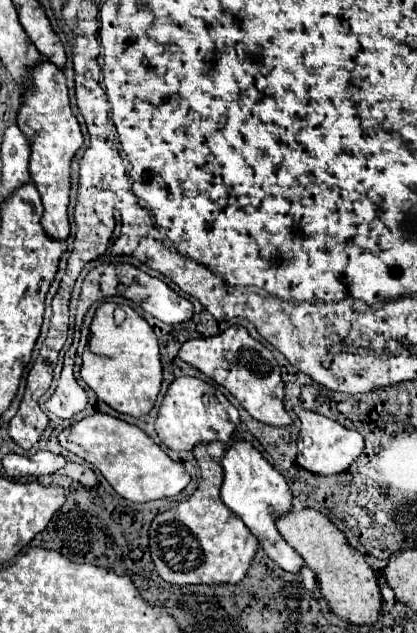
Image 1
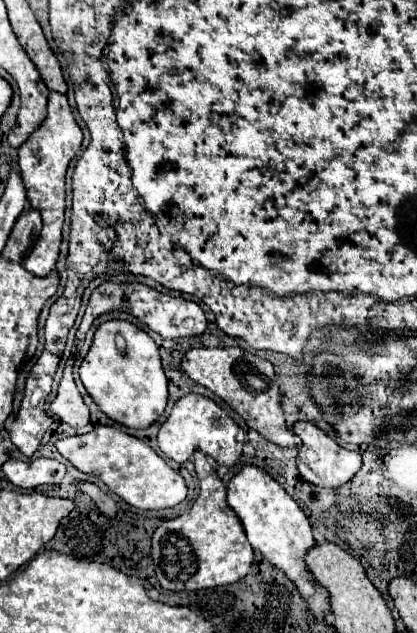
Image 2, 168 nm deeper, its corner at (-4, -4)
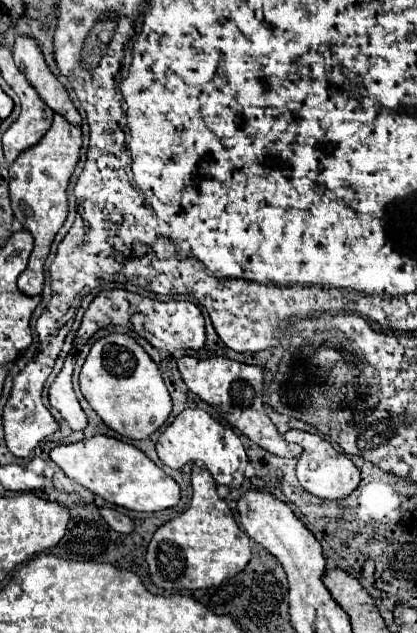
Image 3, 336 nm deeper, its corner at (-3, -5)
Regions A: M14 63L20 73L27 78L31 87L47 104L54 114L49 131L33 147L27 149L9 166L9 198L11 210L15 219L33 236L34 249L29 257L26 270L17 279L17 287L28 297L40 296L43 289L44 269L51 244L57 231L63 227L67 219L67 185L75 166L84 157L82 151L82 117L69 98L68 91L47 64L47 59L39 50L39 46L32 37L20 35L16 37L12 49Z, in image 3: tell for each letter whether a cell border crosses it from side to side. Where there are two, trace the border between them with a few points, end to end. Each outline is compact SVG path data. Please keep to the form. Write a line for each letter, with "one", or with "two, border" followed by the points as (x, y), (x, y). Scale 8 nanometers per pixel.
A: two, border (54, 114), (58, 113), (73, 125), (80, 127)

